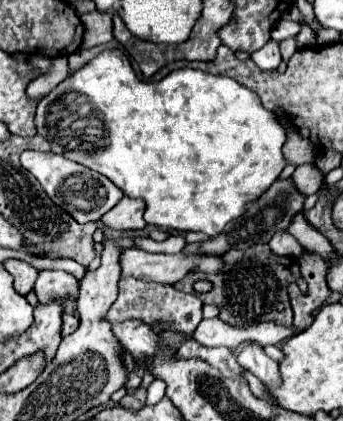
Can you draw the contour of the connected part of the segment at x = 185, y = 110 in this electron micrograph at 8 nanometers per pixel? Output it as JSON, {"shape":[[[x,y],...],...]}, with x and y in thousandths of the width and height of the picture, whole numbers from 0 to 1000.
{"shape":[[[341,114],[300,119],[289,133],[277,133],[265,147],[254,147],[242,162],[219,166],[201,185],[190,185],[178,200],[166,200],[166,209],[155,209],[137,228],[125,228],[108,247],[102,304],[108,304],[108,318],[120,318],[120,323],[131,323],[131,333],[143,333],[149,356],[160,366],[195,371],[195,375],[207,375],[207,380],[219,380],[265,404],[283,404],[289,413],[312,418],[329,437],[341,437],[341,447],[353,447],[359,461],[370,461],[382,470],[417,470],[423,475],[423,527],[452,532],[452,537],[481,542],[481,546],[586,546],[609,561],[644,556],[656,532],[685,523],[691,513],[703,513],[714,504],[720,480],[749,475],[808,428],[819,404],[837,394],[825,361],[819,361],[825,337],[837,333],[831,309],[808,290],[802,271],[761,252],[761,238],[743,219],[732,219],[708,200],[685,195],[679,185],[621,181],[621,176],[603,176],[592,166],[551,166],[551,162],[504,166],[458,195],[405,190],[399,176],[388,171],[376,143],[364,138],[364,128]]]}

